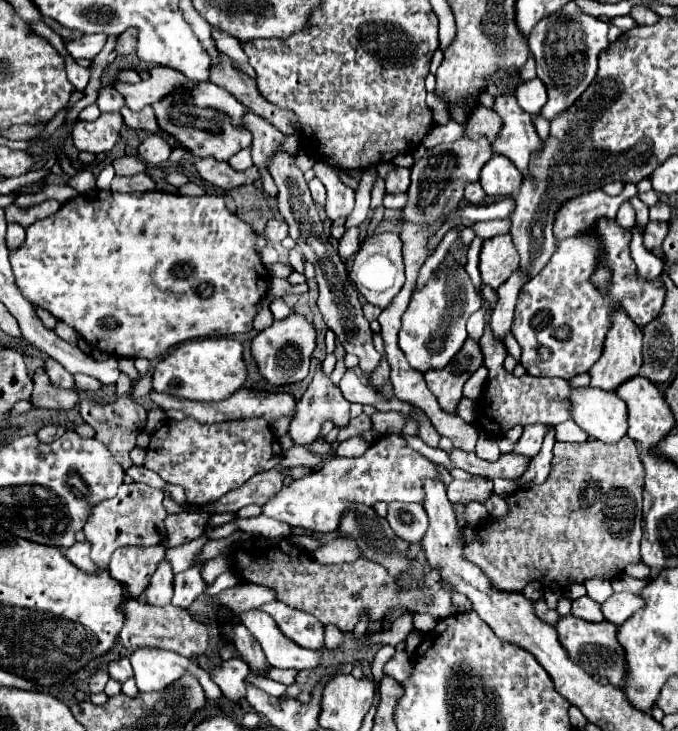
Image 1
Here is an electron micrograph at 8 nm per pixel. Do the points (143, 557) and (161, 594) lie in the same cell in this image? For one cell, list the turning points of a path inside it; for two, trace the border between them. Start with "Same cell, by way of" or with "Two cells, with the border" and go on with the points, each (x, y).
Two cells, with the border (141, 600), (145, 590), (149, 587), (154, 571), (157, 571), (159, 564), (164, 559)

